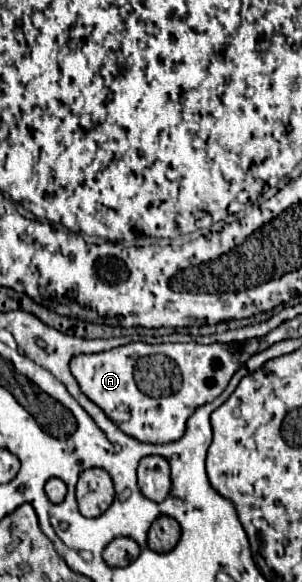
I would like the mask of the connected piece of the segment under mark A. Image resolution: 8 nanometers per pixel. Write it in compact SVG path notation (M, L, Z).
M131 342L107 352L75 356L71 360L71 372L81 386L81 392L93 400L125 434L137 438L139 442L167 444L185 434L185 422L193 410L213 402L225 390L229 378L249 357L247 344L217 342L205 346L191 342L153 346L145 342Z

